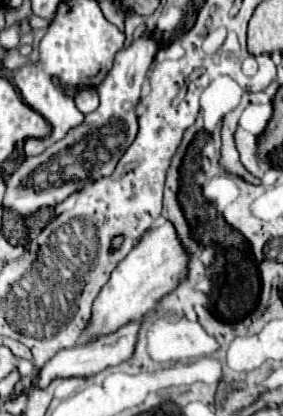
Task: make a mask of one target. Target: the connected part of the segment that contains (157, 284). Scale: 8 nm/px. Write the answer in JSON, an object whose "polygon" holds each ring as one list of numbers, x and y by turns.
{"polygon":[[161,221,155,229,149,229,141,237,141,241,131,249,131,253,115,267,109,283,101,289,99,297,95,299,87,335,97,337,113,333,121,325,133,319,141,319,145,313,153,311,165,295,175,291,179,283,187,279,189,259,191,255,185,251,171,221]]}

